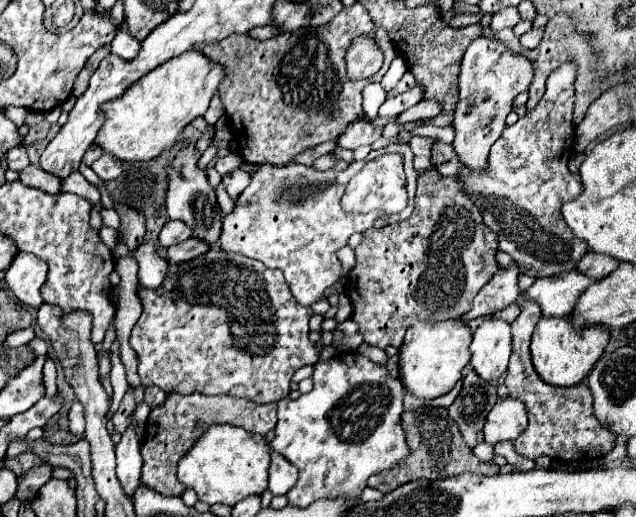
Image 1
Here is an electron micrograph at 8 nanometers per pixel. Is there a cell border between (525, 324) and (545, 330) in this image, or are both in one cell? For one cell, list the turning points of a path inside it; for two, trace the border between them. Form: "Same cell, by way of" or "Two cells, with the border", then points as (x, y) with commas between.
Two cells, with the border (541, 317), (540, 322), (536, 325), (530, 345), (531, 360), (536, 373), (540, 375), (542, 381), (556, 387), (574, 387), (574, 385), (586, 382)

